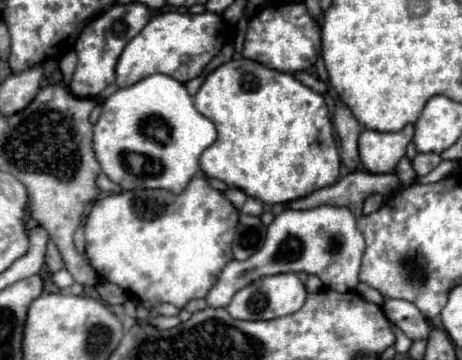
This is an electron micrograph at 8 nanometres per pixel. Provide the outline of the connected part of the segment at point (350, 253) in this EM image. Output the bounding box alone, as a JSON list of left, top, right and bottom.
[205,206,363,308]

